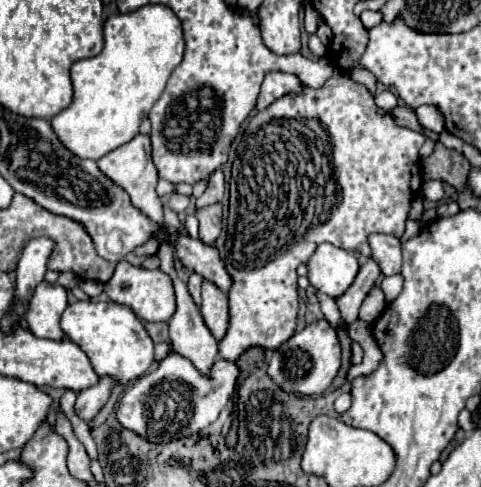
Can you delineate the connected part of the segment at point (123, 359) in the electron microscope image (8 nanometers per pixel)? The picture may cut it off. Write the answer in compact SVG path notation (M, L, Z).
M76 301L62 313L60 325L64 335L88 355L94 371L98 375L116 377L120 385L128 385L132 379L138 379L154 363L154 343L130 307L106 301Z

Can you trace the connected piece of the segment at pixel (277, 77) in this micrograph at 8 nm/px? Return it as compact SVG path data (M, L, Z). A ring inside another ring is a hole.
M268 73L264 83L262 83L262 91L258 97L258 105L256 109L264 109L268 105L272 105L272 101L288 95L288 93L300 93L302 81L296 75L290 73Z

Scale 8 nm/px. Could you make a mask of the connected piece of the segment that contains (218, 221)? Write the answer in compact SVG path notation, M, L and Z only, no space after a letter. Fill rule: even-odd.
M222 203L208 205L196 211L200 221L200 241L216 241L222 231Z

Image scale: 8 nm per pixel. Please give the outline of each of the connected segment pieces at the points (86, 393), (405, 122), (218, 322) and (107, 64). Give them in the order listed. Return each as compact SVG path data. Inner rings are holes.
M100 377L100 381L96 385L78 393L76 413L84 421L94 419L100 413L100 409L106 405L106 401L110 399L114 387L116 387L116 381L112 381L112 377Z
M406 105L396 107L396 109L392 111L392 117L394 117L394 121L396 121L398 125L402 125L402 127L408 127L408 129L414 129L414 131L422 131L422 125L420 125L416 113L414 113L412 109L408 109Z
M210 281L202 283L200 315L212 337L220 341L220 337L224 337L224 333L228 331L228 295Z
M144 5L130 13L110 15L104 23L104 49L100 55L76 61L72 65L72 85L74 85L74 101L70 107L52 117L50 125L60 141L82 159L100 159L112 149L128 143L142 123L148 117L152 105L160 99L168 77L180 65L184 53L184 31L180 19L166 5Z

